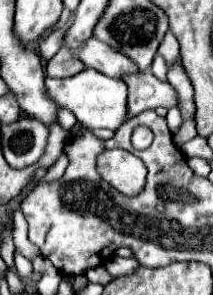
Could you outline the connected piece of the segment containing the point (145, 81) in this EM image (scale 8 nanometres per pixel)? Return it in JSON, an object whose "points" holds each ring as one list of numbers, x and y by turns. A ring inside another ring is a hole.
{"points":[[152,71,124,77,128,85,128,117,134,117,146,109,178,107,178,93,168,81,160,81]]}

